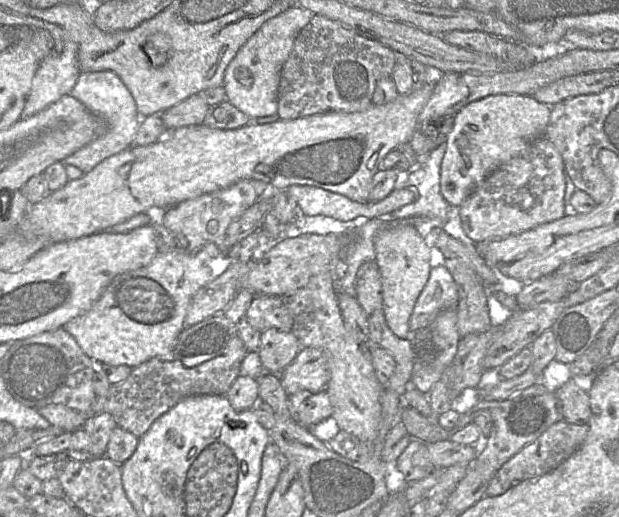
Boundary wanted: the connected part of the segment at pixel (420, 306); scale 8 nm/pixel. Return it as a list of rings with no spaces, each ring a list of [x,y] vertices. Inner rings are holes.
[[[444,265],[431,267],[429,278],[418,296],[409,321],[409,334],[430,326],[439,314],[456,309],[459,290]]]

